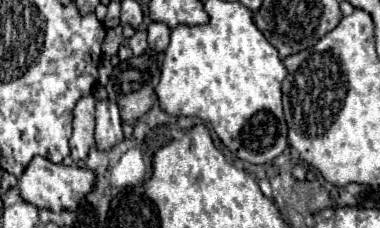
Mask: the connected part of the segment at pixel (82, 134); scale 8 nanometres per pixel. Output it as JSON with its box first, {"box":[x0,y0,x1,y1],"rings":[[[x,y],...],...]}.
{"box":[70,96,94,162],"rings":[[[94,96],[80,98],[74,108],[74,132],[70,136],[70,156],[74,162],[84,162],[94,146],[94,108]]]}

